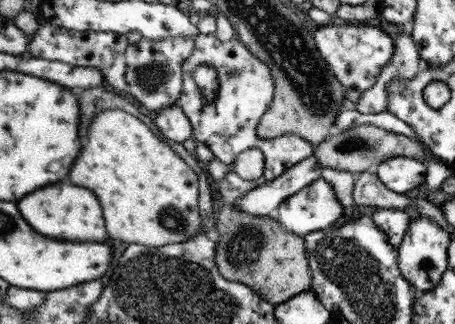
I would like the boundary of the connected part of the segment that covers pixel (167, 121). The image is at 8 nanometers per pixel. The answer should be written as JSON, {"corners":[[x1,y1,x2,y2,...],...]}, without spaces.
{"corners":[[177,103,157,112,154,122,160,135,167,137,179,147,184,141,193,137,194,126,190,124,190,118,186,116,185,111]]}

